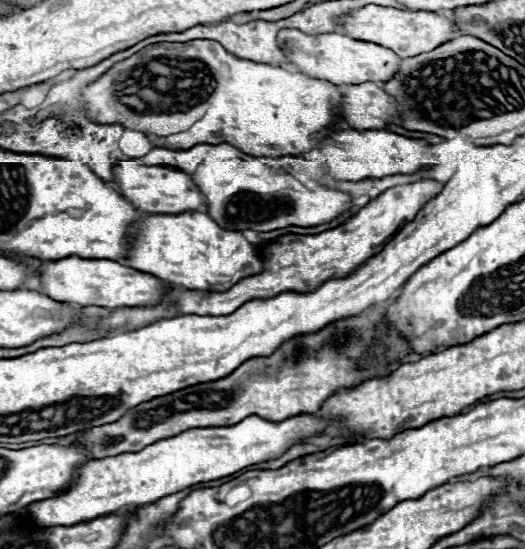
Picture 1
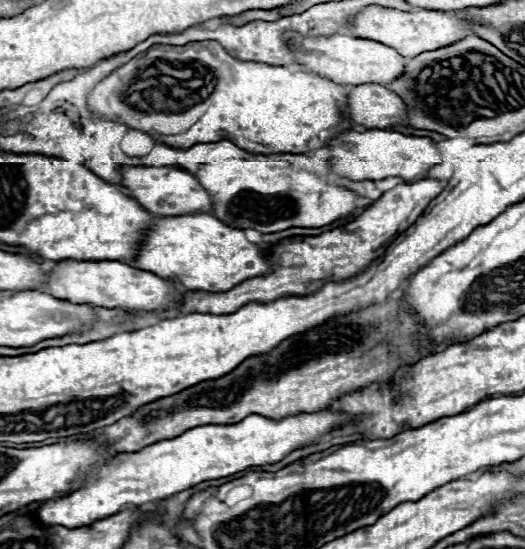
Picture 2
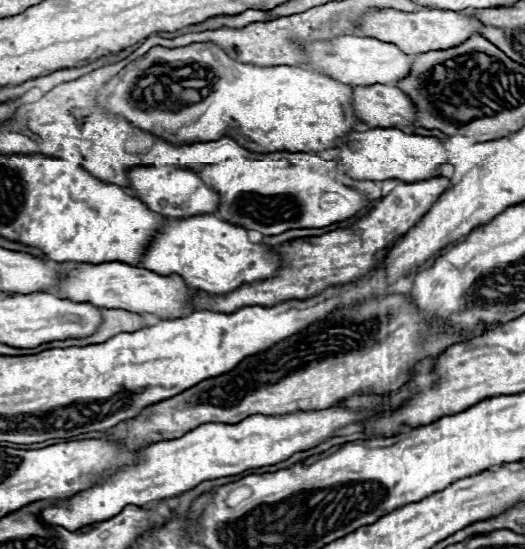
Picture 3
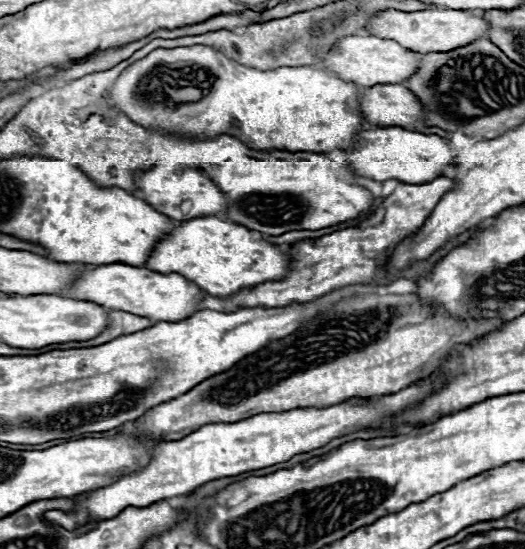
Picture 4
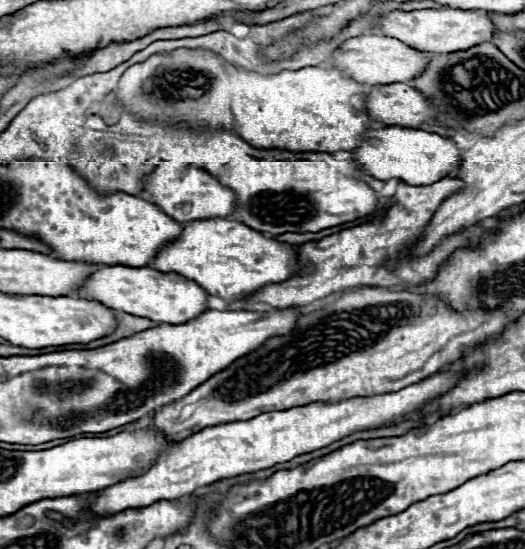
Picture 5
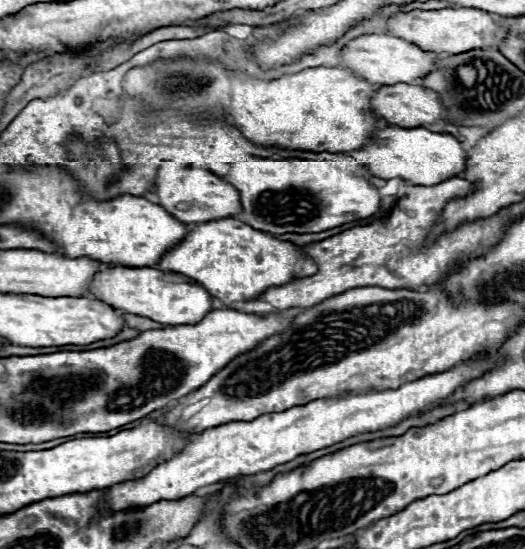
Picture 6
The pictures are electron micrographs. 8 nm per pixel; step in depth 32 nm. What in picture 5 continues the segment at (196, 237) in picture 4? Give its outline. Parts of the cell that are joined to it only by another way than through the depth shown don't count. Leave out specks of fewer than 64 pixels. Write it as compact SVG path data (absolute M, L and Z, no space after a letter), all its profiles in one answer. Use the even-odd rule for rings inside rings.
M206 218L182 224L182 232L164 244L148 264L154 270L174 270L194 278L208 294L234 302L242 294L256 292L266 284L284 282L298 270L298 258L290 244L280 244L236 220Z

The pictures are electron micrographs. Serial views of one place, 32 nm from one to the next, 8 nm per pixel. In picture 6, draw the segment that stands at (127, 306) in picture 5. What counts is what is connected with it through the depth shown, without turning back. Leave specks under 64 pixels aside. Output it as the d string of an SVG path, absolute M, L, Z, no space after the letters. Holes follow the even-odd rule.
M114 266L98 272L90 284L88 296L102 300L114 310L126 314L146 316L160 324L194 324L212 310L212 296L194 280L182 278L176 272L162 272L156 268L126 268Z

